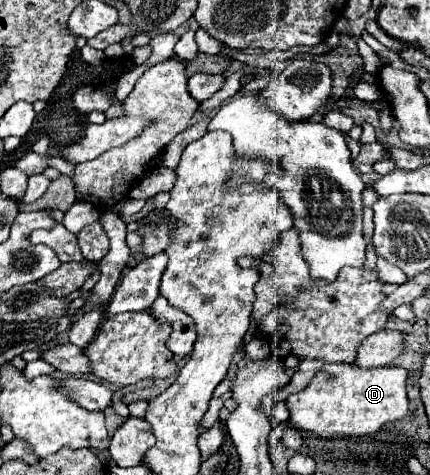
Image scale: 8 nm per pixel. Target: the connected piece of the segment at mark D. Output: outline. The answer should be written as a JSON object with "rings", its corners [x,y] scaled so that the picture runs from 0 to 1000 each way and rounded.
{"rings":[[[770,762],[756,766],[700,825],[667,838],[667,859],[677,872],[672,888],[691,901],[723,905],[747,922],[770,922],[779,914],[872,914],[900,888],[937,884],[947,876],[951,838],[942,813],[947,779],[928,771],[840,775],[830,766]]]}

